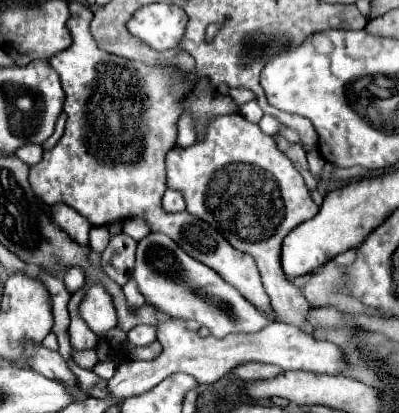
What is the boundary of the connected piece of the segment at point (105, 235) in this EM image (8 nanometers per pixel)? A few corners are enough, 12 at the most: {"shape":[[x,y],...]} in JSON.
{"shape":[[93,227],[89,245],[95,253],[103,253],[109,241],[107,227]]}

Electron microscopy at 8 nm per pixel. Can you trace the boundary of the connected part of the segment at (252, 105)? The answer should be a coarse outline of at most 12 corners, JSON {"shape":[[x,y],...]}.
{"shape":[[257,101],[241,105],[239,111],[247,121],[259,123],[263,117]]}

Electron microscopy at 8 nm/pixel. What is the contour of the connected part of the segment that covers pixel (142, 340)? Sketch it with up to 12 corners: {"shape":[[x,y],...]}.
{"shape":[[137,325],[127,333],[129,343],[137,347],[155,341],[155,327]]}

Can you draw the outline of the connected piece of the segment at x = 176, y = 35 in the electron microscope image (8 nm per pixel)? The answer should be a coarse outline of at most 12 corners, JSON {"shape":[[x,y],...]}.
{"shape":[[165,3],[141,7],[127,23],[153,49],[185,35],[187,15]]}

